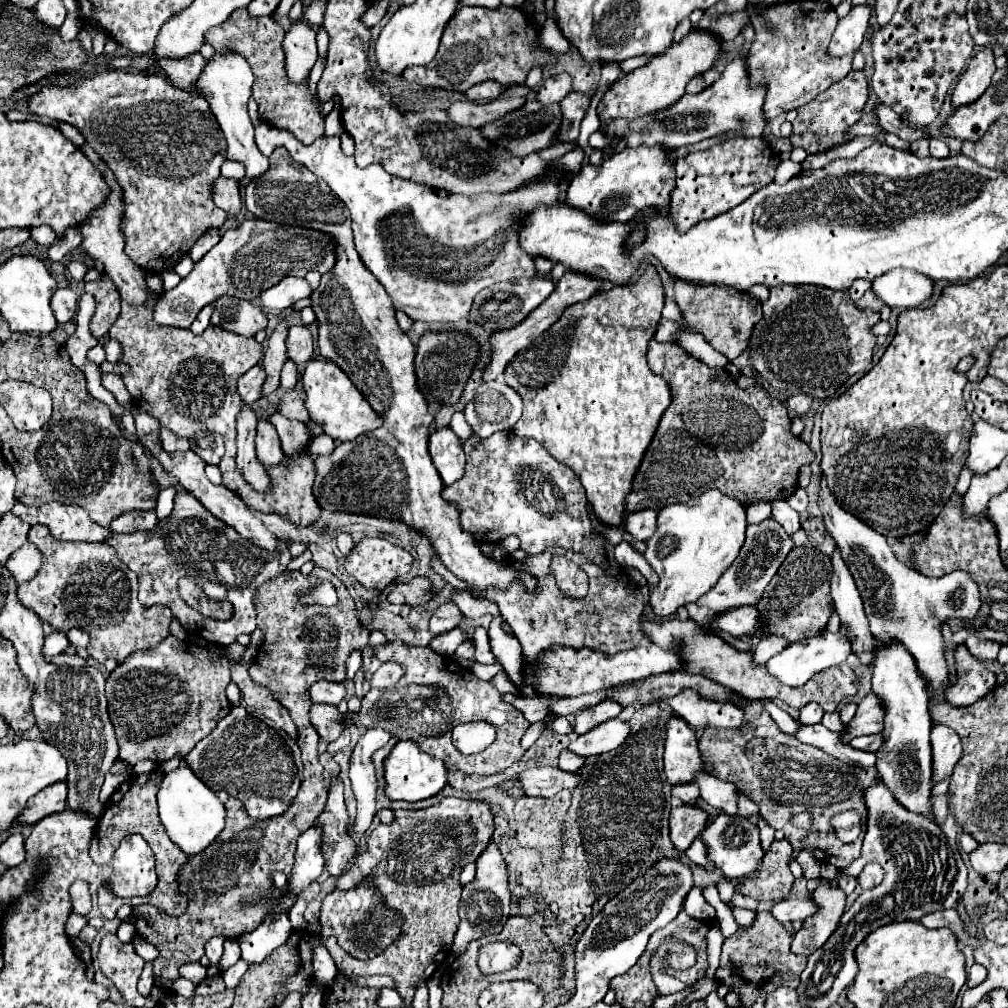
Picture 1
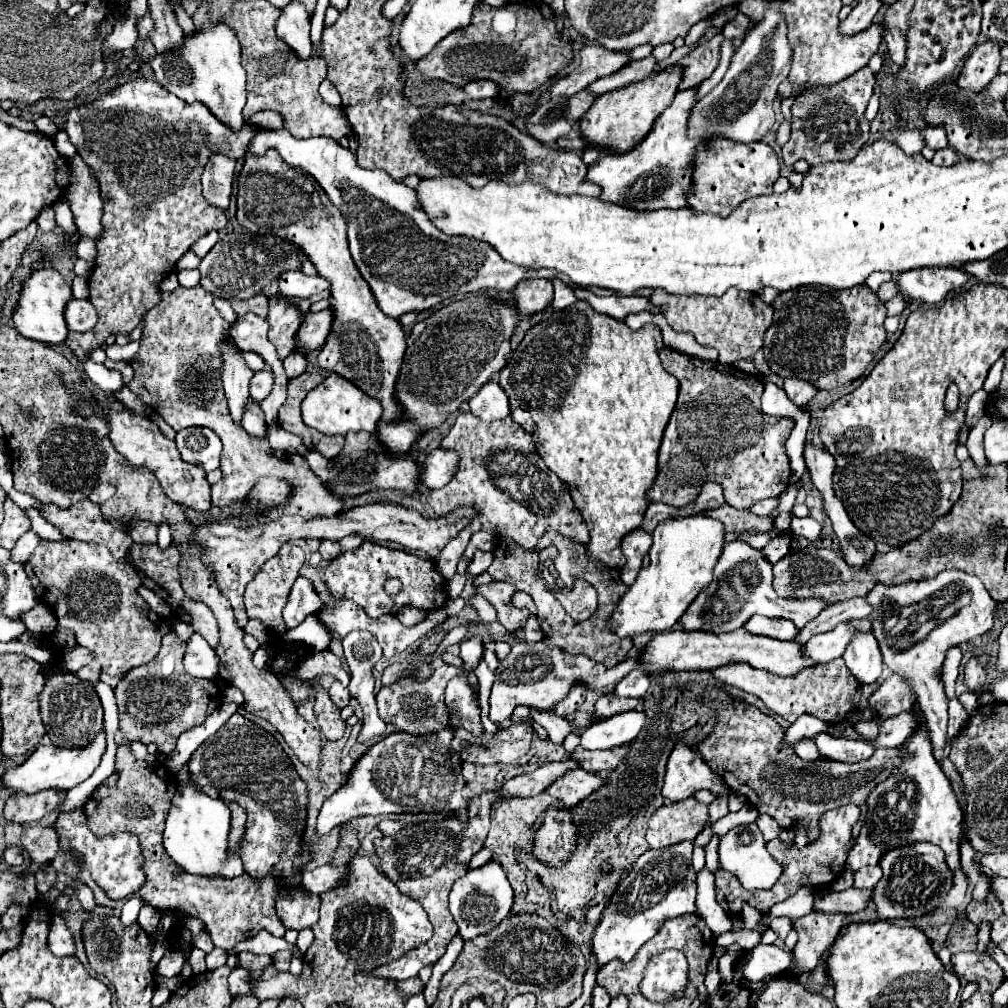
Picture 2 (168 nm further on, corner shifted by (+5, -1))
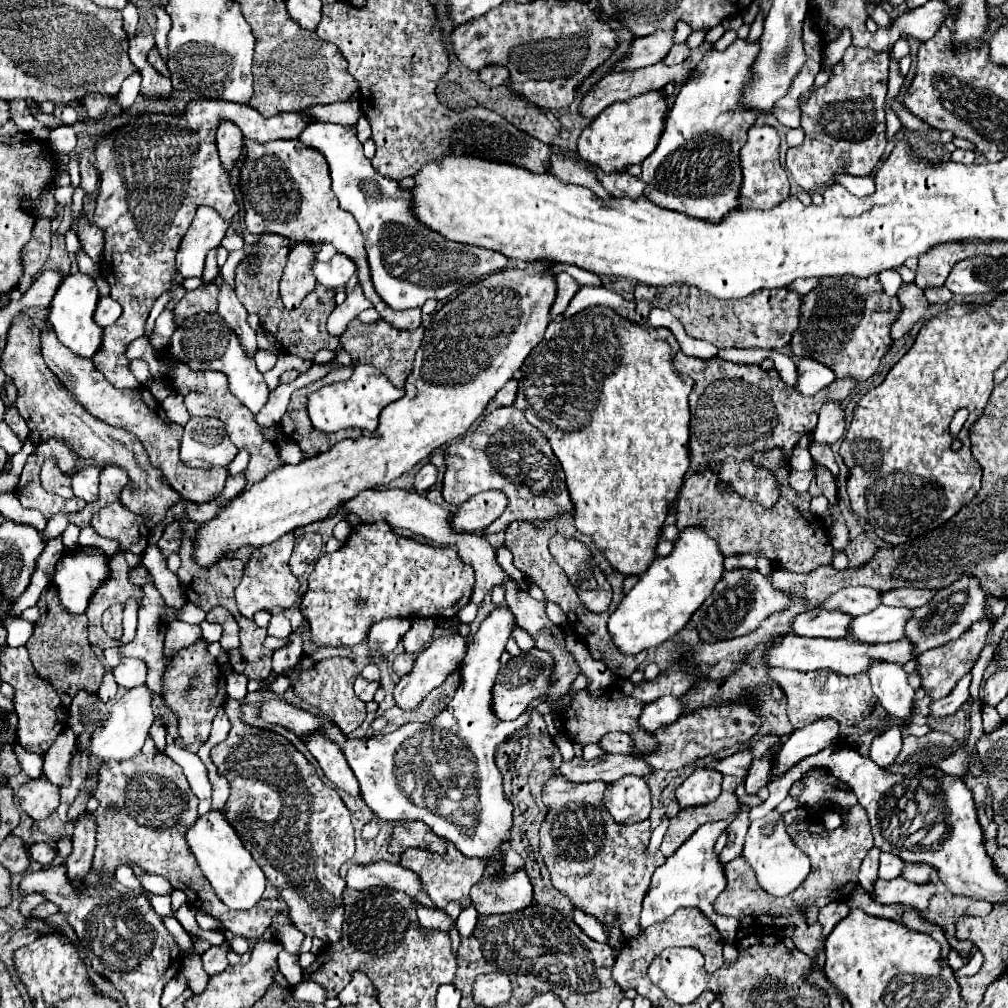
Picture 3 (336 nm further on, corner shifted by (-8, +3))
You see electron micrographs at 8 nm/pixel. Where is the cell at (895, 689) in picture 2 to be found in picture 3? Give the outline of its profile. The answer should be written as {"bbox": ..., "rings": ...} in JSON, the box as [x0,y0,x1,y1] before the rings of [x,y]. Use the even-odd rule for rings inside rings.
{"bbox":[916,622,990,700],"rings":[[[976,622],[970,632],[962,634],[962,638],[958,638],[958,640],[946,644],[946,646],[940,646],[938,650],[928,650],[926,654],[920,654],[920,656],[918,656],[916,674],[918,674],[920,680],[922,680],[922,684],[920,684],[922,690],[924,690],[932,700],[940,700],[940,698],[948,696],[948,694],[954,690],[956,682],[972,670],[972,666],[974,666],[980,650],[986,646],[988,630],[990,630],[990,622]]]}

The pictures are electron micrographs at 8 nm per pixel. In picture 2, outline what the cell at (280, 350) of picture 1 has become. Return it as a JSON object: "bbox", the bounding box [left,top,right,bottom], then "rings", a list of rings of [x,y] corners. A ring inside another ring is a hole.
{"bbox":[267,294,301,360],"rings":[[[281,294],[271,296],[269,300],[269,316],[267,322],[271,324],[269,340],[275,344],[281,360],[293,352],[295,348],[295,334],[301,324],[299,308],[291,298],[281,298]]]}

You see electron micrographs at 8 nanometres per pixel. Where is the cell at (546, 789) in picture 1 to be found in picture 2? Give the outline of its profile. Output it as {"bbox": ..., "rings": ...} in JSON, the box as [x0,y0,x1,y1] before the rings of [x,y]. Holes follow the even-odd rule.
{"bbox":[545,768,605,808],"rings":[[[583,768],[571,770],[563,778],[555,780],[553,786],[549,786],[545,792],[561,802],[565,802],[567,808],[577,806],[577,802],[583,802],[587,796],[591,796],[595,790],[605,786],[605,778],[601,778],[597,772],[587,772]]]}

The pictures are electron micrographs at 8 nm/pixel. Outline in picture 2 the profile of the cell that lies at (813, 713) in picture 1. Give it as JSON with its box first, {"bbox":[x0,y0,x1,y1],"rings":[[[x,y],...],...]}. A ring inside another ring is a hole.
{"bbox":[783,714,829,746],"rings":[[[803,714],[801,718],[797,718],[795,724],[791,724],[787,730],[785,730],[785,738],[783,738],[783,746],[793,746],[797,742],[801,742],[803,738],[817,738],[817,734],[821,732],[829,732],[829,726],[819,720],[817,716],[809,716],[809,714]]]}

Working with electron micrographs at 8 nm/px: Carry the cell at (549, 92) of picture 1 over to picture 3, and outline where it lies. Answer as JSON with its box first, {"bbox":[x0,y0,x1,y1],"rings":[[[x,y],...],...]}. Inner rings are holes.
{"bbox":[608,30,674,74],"rings":[[[660,30],[660,32],[654,32],[644,38],[634,38],[626,56],[622,60],[618,60],[608,74],[638,70],[638,68],[644,68],[650,64],[658,64],[666,56],[666,50],[670,50],[670,46],[672,46],[672,34],[674,34],[674,30],[670,30],[670,34]]]}

